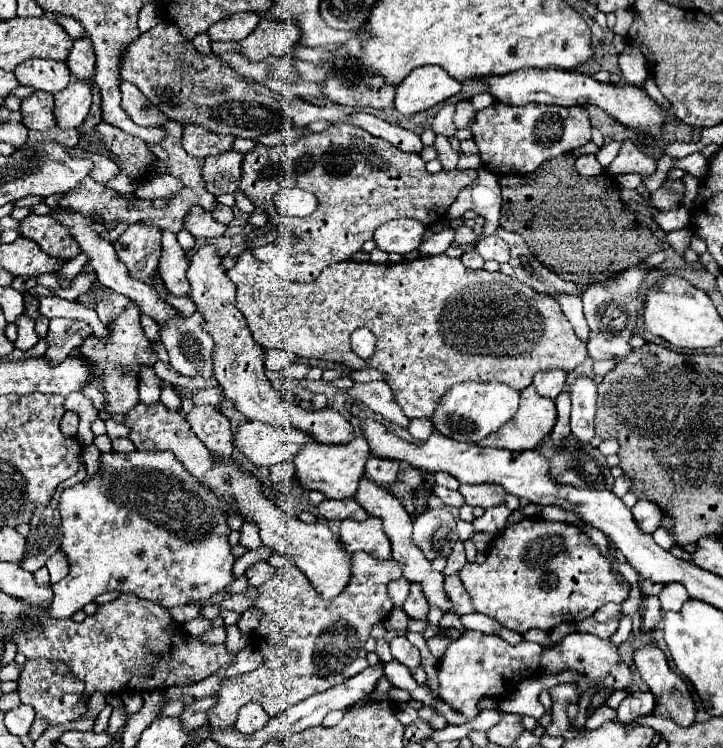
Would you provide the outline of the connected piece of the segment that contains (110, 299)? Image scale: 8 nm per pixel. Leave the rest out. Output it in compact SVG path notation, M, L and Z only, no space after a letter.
M97 280L93 282L93 286L91 286L91 290L87 294L91 294L91 292L101 292L103 294L101 302L93 304L93 310L99 314L103 324L111 322L111 318L117 318L123 312L123 306L127 306L127 302L129 302L121 294L115 294L113 290L107 290L105 286L101 286Z

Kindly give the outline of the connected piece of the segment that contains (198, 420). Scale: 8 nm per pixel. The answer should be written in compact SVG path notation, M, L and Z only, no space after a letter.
M211 404L195 406L189 414L189 424L193 426L193 432L203 440L203 444L209 446L209 450L221 458L229 458L233 452L231 444L231 428L229 428L229 418Z

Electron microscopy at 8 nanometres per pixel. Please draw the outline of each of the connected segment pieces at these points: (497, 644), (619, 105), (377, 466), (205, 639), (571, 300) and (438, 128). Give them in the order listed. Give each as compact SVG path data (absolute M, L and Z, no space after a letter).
M467 630L459 640L447 646L443 658L439 660L439 698L453 706L453 710L463 714L467 720L473 720L479 714L477 702L487 696L501 696L511 684L537 674L541 654L543 648L535 642L523 640L519 646L511 646L499 636Z
M521 68L505 76L487 76L481 78L481 82L487 86L487 92L493 96L495 102L503 102L507 106L523 106L523 104L557 104L557 106L599 106L611 116L615 116L621 124L631 128L633 132L645 132L651 136L659 136L663 120L667 112L653 102L643 88L631 86L631 84L601 84L593 80L587 74L575 72L575 70L559 70L559 68Z
M369 456L365 466L365 476L371 482L375 482L379 488L389 492L391 484L397 480L397 470L399 470L399 462L389 462L389 460Z
M211 628L207 630L205 634L197 636L201 644L207 644L207 646L219 646L225 642L225 628Z
M559 294L557 302L561 304L563 314L569 318L569 322L575 328L575 334L579 336L581 342L589 342L589 326L583 318L583 306L581 306L581 296L563 296Z
M445 104L445 106L437 112L431 130L433 130L435 134L443 134L443 136L447 136L447 138L453 138L455 132L457 132L457 128L453 128L453 112L455 112L455 104Z

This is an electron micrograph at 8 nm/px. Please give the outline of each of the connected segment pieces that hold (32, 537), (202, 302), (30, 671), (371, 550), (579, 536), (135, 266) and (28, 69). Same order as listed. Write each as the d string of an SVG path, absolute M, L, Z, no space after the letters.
M51 498L49 504L43 504L35 508L33 518L29 520L29 534L27 534L27 554L21 562L23 570L29 572L37 572L49 558L53 552L59 550L59 538L61 538L61 530L59 530L59 508L57 508L57 500Z
M213 244L199 246L191 258L187 278L191 282L191 300L195 302L199 314L203 316L203 330L213 338L213 368L215 380L223 386L229 400L235 402L235 408L247 420L269 422L271 426L295 426L307 430L319 442L325 444L343 444L355 438L351 424L333 408L323 408L317 412L307 412L299 406L289 406L281 396L271 388L265 378L265 350L253 340L245 318L235 306L235 286L229 282L225 270L221 270L221 256Z
M49 658L39 660L27 660L19 678L19 698L21 704L29 704L35 708L35 718L47 720L49 726L67 724L73 720L79 720L87 712L87 700L85 698L85 684L79 682L79 678L69 670L65 662L55 662Z
M369 516L363 522L343 520L339 528L339 540L349 554L363 550L379 560L391 558L391 542L383 532L381 520L375 516Z
M525 518L497 534L491 542L491 550L487 550L485 562L481 566L467 562L459 572L459 578L473 600L475 612L497 618L501 624L519 634L533 628L551 632L563 622L579 622L593 616L603 604L621 604L627 600L631 590L627 580L617 580L613 576L609 560L599 552L585 532L573 524L547 522L543 518Z
M131 224L115 242L119 262L123 262L135 280L151 284L151 274L157 270L161 256L159 228Z
M31 58L15 68L15 78L23 86L31 86L35 90L57 94L67 88L71 80L71 72L65 62Z

